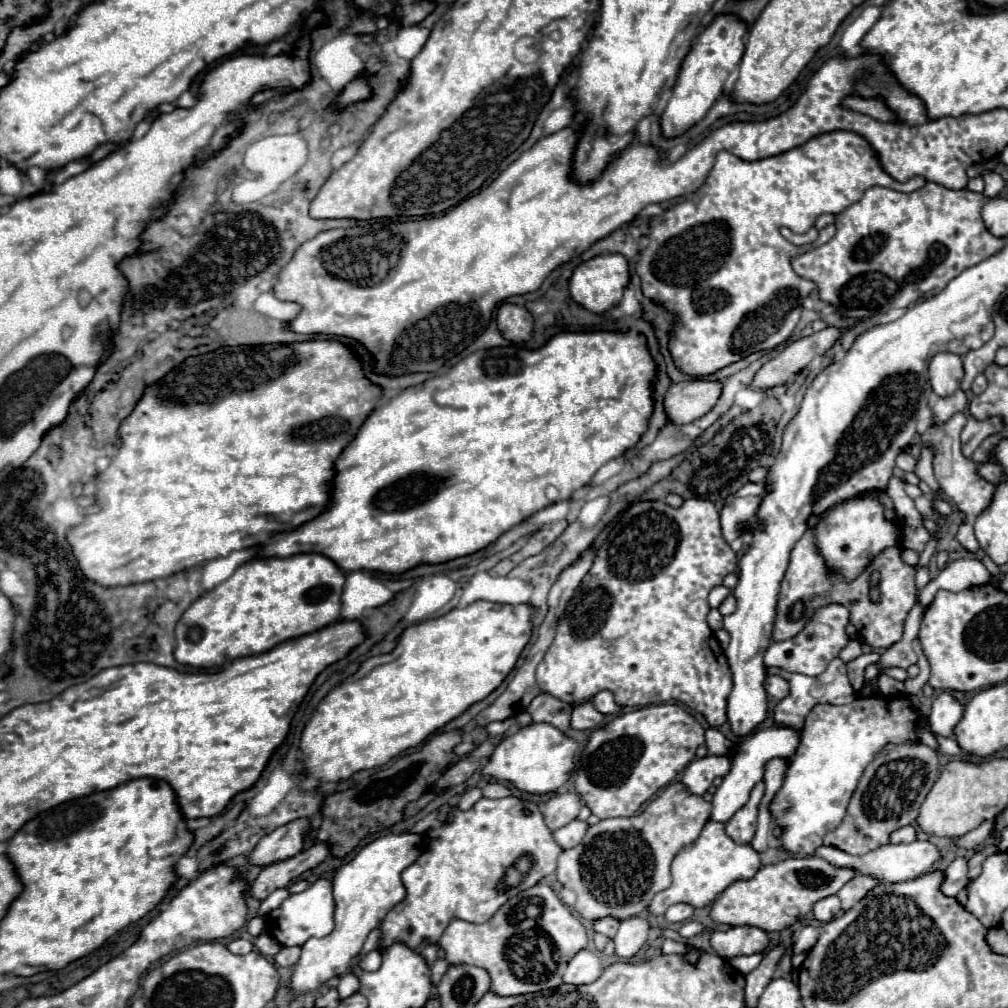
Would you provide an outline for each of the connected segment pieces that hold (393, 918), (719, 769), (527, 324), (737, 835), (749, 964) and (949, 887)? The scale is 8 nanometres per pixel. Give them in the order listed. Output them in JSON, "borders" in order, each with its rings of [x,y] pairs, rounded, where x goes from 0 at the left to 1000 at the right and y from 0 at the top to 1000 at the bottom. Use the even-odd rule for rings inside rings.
{"borders":[[[[502,790],[496,794],[488,792],[476,792],[466,804],[452,806],[450,815],[444,819],[437,819],[424,824],[426,833],[425,843],[417,847],[417,851],[407,857],[401,867],[399,875],[403,879],[403,891],[393,897],[385,907],[383,913],[377,917],[379,923],[379,937],[391,937],[391,933],[399,933],[401,937],[407,937],[413,944],[419,944],[419,938],[423,935],[435,935],[442,917],[448,911],[464,913],[464,915],[482,915],[490,905],[504,895],[504,891],[512,889],[514,885],[528,881],[534,877],[540,869],[548,867],[552,863],[552,851],[556,849],[558,841],[552,837],[548,823],[540,815],[540,808],[536,806],[534,798],[526,794],[518,794],[512,790]],[[514,851],[526,851],[528,859],[522,865],[510,865],[510,859]]],[[[698,750],[690,752],[683,758],[677,768],[677,776],[683,780],[685,786],[696,790],[710,770],[720,770],[726,760],[726,750]]],[[[498,302],[494,306],[494,327],[506,339],[524,339],[528,335],[528,313],[522,306],[512,302]]],[[[758,776],[750,778],[748,784],[744,786],[744,794],[740,796],[738,802],[734,802],[718,819],[720,827],[732,835],[732,837],[742,837],[750,825],[750,810],[752,810],[752,796],[758,788]]],[[[748,946],[748,948],[730,948],[730,950],[724,952],[724,956],[728,960],[732,960],[732,964],[742,966],[742,964],[746,964],[752,958],[752,946]]],[[[948,851],[940,861],[938,861],[938,871],[935,877],[935,885],[938,889],[948,889],[954,881],[960,879],[960,853],[958,851]]]]}

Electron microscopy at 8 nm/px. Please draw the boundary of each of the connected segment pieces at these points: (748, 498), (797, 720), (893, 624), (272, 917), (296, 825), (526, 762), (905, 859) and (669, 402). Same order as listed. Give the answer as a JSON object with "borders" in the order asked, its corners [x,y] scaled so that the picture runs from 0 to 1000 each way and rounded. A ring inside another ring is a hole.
{"borders":[[[[742,478],[736,482],[732,488],[724,490],[720,494],[720,500],[714,508],[714,520],[716,520],[716,534],[720,540],[728,546],[734,548],[738,542],[738,526],[734,520],[744,520],[748,514],[748,508],[752,506],[752,500],[756,498],[756,492],[760,488],[758,480],[746,480]]],[[[825,655],[821,659],[821,665],[813,671],[800,671],[800,669],[788,669],[788,667],[782,667],[782,665],[776,665],[776,663],[762,663],[760,665],[762,669],[772,669],[776,671],[782,681],[784,681],[784,688],[780,692],[776,692],[770,700],[768,700],[768,706],[766,706],[766,712],[768,712],[768,718],[770,720],[780,720],[780,722],[786,722],[790,726],[796,726],[798,722],[798,712],[802,710],[802,706],[810,700],[810,698],[841,698],[843,694],[847,694],[849,687],[847,683],[843,681],[843,675],[839,671],[839,659],[835,655]]],[[[806,524],[798,528],[798,532],[792,536],[784,550],[784,562],[780,565],[780,571],[776,575],[776,587],[774,587],[774,599],[772,599],[772,611],[774,611],[774,621],[768,621],[768,631],[766,635],[782,635],[788,633],[802,615],[813,605],[815,601],[821,599],[835,599],[837,603],[843,605],[843,619],[851,625],[851,631],[865,643],[883,643],[887,637],[895,633],[895,623],[897,623],[897,613],[905,605],[905,601],[911,597],[911,583],[907,577],[907,562],[901,562],[895,554],[895,536],[891,540],[875,546],[861,562],[859,565],[845,577],[837,577],[837,573],[827,567],[825,563],[819,562],[817,554],[813,552],[810,544]],[[873,565],[873,577],[871,585],[875,590],[875,595],[871,599],[863,597],[861,593],[861,575],[863,567]]],[[[315,871],[302,885],[286,889],[272,905],[264,909],[264,923],[270,927],[280,938],[300,938],[306,931],[325,929],[331,923],[331,889],[329,875],[323,871]]],[[[308,812],[290,813],[256,835],[256,841],[248,847],[250,857],[272,857],[294,849],[308,827]]],[[[542,716],[524,718],[520,722],[514,722],[514,726],[502,730],[492,740],[484,756],[476,762],[476,766],[500,776],[508,776],[514,784],[522,784],[526,788],[546,788],[556,784],[567,770],[571,744],[573,736],[556,726],[552,720]]],[[[903,835],[903,837],[879,837],[879,839],[873,839],[869,843],[863,843],[861,847],[855,847],[855,849],[845,849],[841,845],[835,845],[831,841],[823,841],[823,839],[813,839],[808,849],[812,851],[817,851],[819,855],[823,855],[825,859],[829,861],[843,861],[847,865],[853,865],[853,867],[859,867],[859,869],[865,869],[869,873],[875,873],[875,875],[897,875],[897,873],[905,873],[905,871],[911,871],[919,865],[925,863],[925,857],[933,851],[931,847],[931,841],[923,835]]],[[[685,377],[667,381],[659,393],[659,409],[665,421],[683,421],[710,401],[716,383],[712,379]]]]}

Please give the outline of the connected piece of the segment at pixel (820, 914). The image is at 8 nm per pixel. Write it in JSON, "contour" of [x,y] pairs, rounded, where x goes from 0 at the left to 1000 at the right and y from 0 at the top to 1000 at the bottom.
{"contour":[[[819,889],[808,897],[808,911],[813,913],[815,917],[823,915],[833,905],[835,905],[835,901],[833,901],[833,893],[829,889]]]}

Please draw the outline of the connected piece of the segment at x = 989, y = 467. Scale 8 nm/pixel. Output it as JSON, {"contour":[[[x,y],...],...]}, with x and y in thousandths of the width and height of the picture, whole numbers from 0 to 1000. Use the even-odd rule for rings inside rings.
{"contour":[[[978,458],[978,460],[972,464],[972,470],[974,470],[980,478],[984,478],[984,480],[988,480],[988,478],[994,474],[994,466],[988,464],[988,460],[984,460],[984,458]]]}

